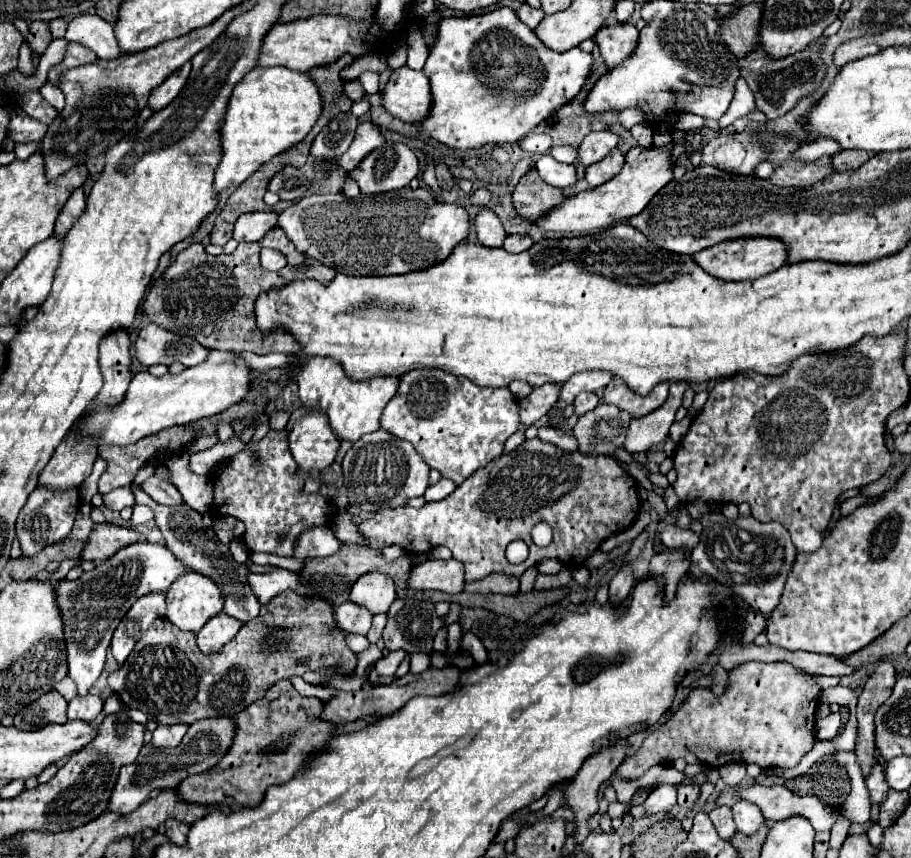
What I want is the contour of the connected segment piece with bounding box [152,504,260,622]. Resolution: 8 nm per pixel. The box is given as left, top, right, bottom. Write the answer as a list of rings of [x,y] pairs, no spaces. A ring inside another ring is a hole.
[[[152,504],[152,510],[154,510],[156,524],[166,540],[166,546],[172,550],[172,554],[176,554],[176,558],[180,558],[182,562],[192,566],[196,572],[200,572],[202,576],[208,576],[210,580],[214,580],[220,586],[220,590],[224,594],[224,612],[242,622],[254,620],[260,612],[260,604],[258,604],[256,596],[252,594],[252,588],[246,584],[248,566],[234,562],[230,550],[218,540],[218,536],[214,532],[204,532],[202,514],[192,510],[190,506]]]

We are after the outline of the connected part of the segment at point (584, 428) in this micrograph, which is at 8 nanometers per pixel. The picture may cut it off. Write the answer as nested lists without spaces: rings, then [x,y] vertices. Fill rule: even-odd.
[[[600,402],[594,410],[580,416],[574,426],[574,436],[580,444],[580,452],[592,456],[610,456],[614,448],[624,446],[630,420],[632,416],[618,406]]]

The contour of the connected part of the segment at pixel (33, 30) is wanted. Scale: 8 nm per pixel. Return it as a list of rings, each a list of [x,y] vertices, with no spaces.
[[[36,20],[36,22],[30,22],[28,24],[28,36],[26,36],[26,42],[30,46],[32,52],[36,52],[38,56],[42,56],[50,44],[50,36],[48,38],[42,38],[42,28],[48,28],[48,22],[42,22],[42,20]]]

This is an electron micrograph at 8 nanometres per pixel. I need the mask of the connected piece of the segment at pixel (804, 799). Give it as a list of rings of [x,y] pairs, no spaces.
[[[754,782],[750,786],[736,786],[732,792],[736,792],[742,800],[760,806],[764,818],[770,824],[792,816],[804,816],[814,826],[814,830],[830,830],[838,820],[838,812],[824,806],[818,798],[792,794],[792,790],[788,790],[784,784],[766,786]]]

